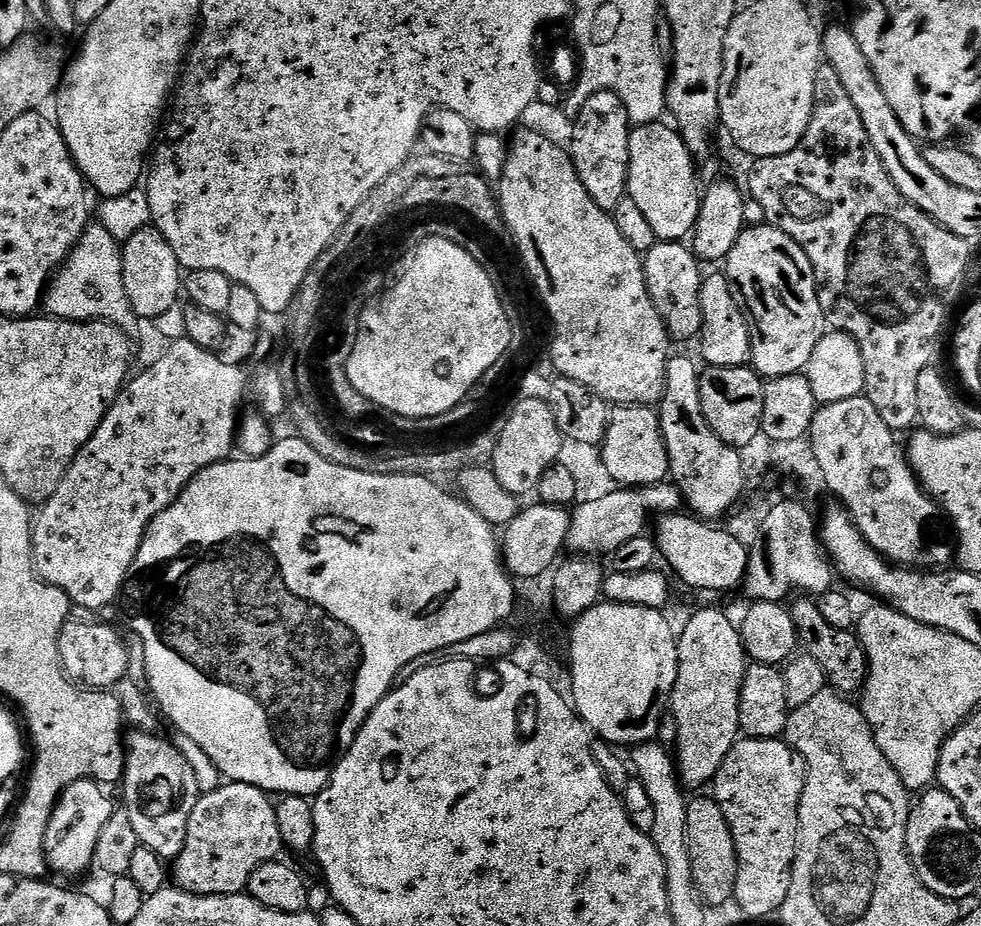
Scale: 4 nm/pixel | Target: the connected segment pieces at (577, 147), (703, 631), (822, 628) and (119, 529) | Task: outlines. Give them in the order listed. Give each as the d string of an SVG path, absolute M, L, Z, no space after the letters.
M599 92L594 94L582 106L582 110L575 113L573 138L570 143L570 155L574 166L578 170L578 178L582 178L582 186L590 194L590 198L605 210L616 209L625 198L628 190L628 163L630 162L630 121L626 114L626 106L622 98L613 92Z
M704 608L689 618L684 633L679 633L676 649L678 678L670 701L670 713L676 720L677 730L674 759L681 781L691 789L699 784L711 785L726 754L730 754L741 735L738 702L746 655L739 627L716 608Z
M796 598L790 604L790 611L794 622L794 630L799 647L818 662L824 672L827 683L841 694L859 693L864 687L864 679L868 677L868 659L864 648L860 644L859 635L852 630L838 630L822 618L815 599Z
M173 340L168 345L166 354L154 366L143 369L139 374L133 375L127 381L126 387L116 397L111 408L104 413L98 430L84 443L79 454L72 460L72 464L66 470L58 490L54 490L47 502L39 509L32 525L32 561L36 563L36 573L45 584L54 586L67 594L69 601L80 608L89 608L96 612L107 604L117 603L124 587L124 579L134 562L134 554L138 554L138 546L142 542L144 532L148 529L148 523L154 519L166 506L176 501L178 494L193 480L206 466L221 464L233 455L232 448L237 443L238 417L236 411L244 400L244 391L248 388L248 376L236 364L204 364L205 353L192 340Z

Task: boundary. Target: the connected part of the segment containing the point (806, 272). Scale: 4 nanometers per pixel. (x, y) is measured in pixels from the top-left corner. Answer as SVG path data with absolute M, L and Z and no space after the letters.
M760 222L757 228L745 227L727 256L726 266L730 294L734 294L734 302L738 302L750 326L751 367L768 380L803 373L810 362L810 354L814 354L814 346L818 346L824 336L826 321L820 305L816 271L812 269L810 258L802 250L802 246L798 246L798 242L794 242L794 238L790 238L782 230L767 222Z

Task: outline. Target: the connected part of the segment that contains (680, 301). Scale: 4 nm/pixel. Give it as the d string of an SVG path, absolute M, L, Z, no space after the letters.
M657 241L643 257L644 277L648 296L655 304L667 327L668 335L677 343L695 339L702 326L700 292L703 273L700 262L691 247L681 241Z

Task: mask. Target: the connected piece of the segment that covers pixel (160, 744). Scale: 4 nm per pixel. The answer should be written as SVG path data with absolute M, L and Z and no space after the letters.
M133 731L122 740L122 804L128 809L130 822L134 822L134 834L138 834L141 845L154 850L154 854L158 854L164 861L172 862L186 842L186 826L196 801L201 797L198 783L186 758L163 735Z

